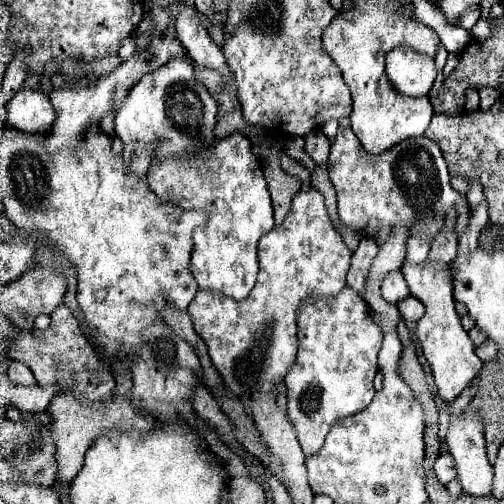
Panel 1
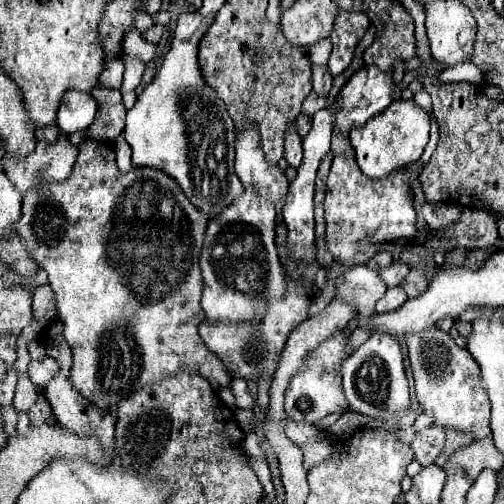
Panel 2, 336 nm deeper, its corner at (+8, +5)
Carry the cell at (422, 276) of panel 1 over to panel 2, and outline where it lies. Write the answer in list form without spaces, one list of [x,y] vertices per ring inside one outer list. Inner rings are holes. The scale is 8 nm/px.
[[[430,327],[422,333],[408,333],[406,347],[416,381],[418,401],[424,411],[434,417],[434,423],[442,425],[445,433],[452,429],[464,435],[472,435],[472,441],[488,437],[488,393],[480,383],[480,367],[472,359],[472,355],[468,355],[466,349],[458,347],[452,337],[438,327]]]

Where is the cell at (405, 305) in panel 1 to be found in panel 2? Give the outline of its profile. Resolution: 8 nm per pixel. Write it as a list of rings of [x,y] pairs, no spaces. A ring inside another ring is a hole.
[[[390,287],[390,289],[384,293],[384,297],[376,303],[376,311],[378,311],[378,313],[396,311],[396,309],[400,309],[400,307],[404,305],[406,299],[408,299],[408,297],[406,297],[406,293],[404,293],[402,287]]]

